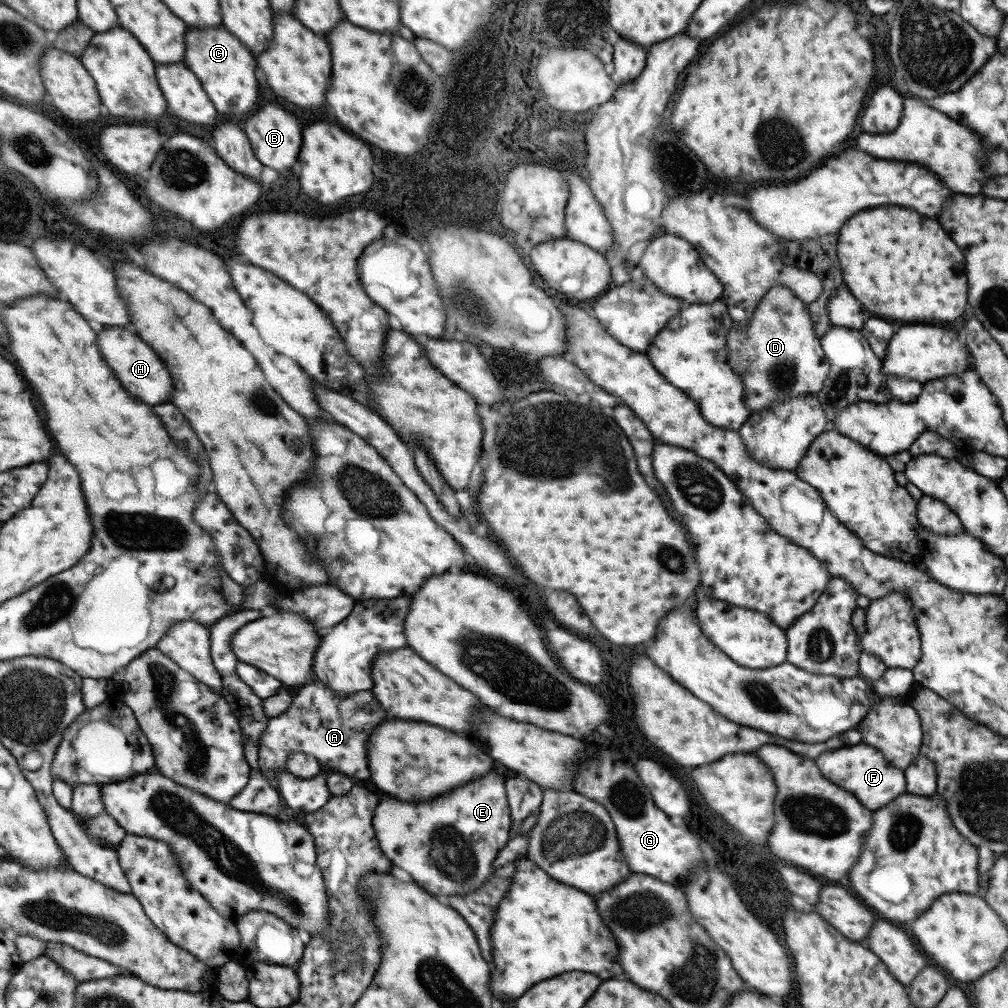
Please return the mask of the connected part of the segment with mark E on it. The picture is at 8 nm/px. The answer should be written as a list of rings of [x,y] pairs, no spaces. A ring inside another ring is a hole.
[[[493,771],[435,797],[435,800],[405,802],[393,796],[383,796],[374,810],[374,827],[383,852],[395,866],[403,868],[413,881],[445,901],[455,895],[472,893],[494,875],[495,855],[505,848],[509,836],[507,832],[512,825],[505,778]]]

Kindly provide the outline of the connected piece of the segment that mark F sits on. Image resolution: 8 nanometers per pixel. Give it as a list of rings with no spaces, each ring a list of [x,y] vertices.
[[[855,743],[851,748],[823,752],[815,758],[821,774],[833,784],[851,793],[865,808],[877,810],[901,795],[904,790],[904,772],[891,764],[876,748],[865,743]]]

